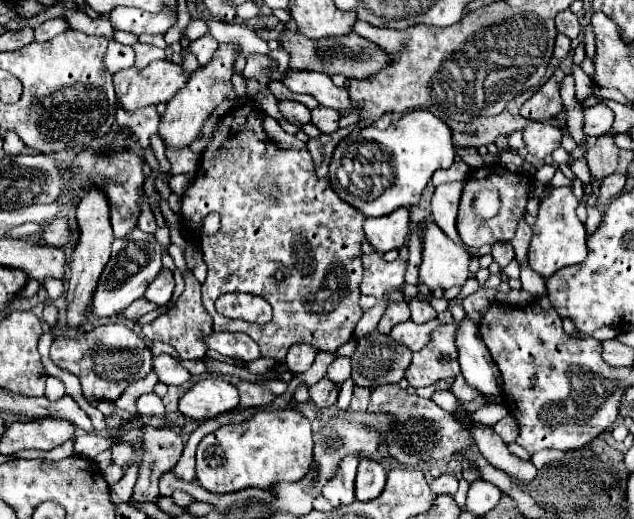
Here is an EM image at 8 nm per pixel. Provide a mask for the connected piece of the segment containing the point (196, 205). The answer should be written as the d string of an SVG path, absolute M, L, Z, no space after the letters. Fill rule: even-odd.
M248 99L244 105L240 105L236 111L234 111L234 109L228 111L228 115L222 117L222 119L216 123L216 127L214 127L214 131L212 131L212 139L210 139L208 147L202 151L202 165L200 165L200 169L198 169L198 177L196 177L196 181L188 187L188 191L182 195L182 225L184 225L188 231L196 231L196 229L202 225L202 219L204 219L208 213L212 213L212 211L220 213L220 229L218 229L218 233L216 233L216 235L210 235L210 237L200 237L200 239L198 239L200 249L202 249L202 257L204 257L204 263L208 265L208 277L206 277L206 281L202 283L202 301L204 301L204 307L206 307L206 311L210 313L210 317L212 317L212 321L214 321L212 329L214 329L214 331L246 331L246 333L258 343L262 357L270 357L270 359L274 359L276 363L284 363L288 349L290 349L292 345L296 345L296 343L308 343L308 345L312 345L312 347L316 347L316 349L320 349L320 351L334 351L334 349L338 349L340 345L344 345L346 341L350 341L350 339L354 337L356 323L358 323L360 317L362 317L362 309L360 309L360 305L358 305L360 291L358 291L356 285L360 285L360 281L362 281L362 249L360 249L360 245L362 245L362 241L366 239L366 237L364 237L364 231L362 231L362 223L364 223L366 217L362 217L360 211L354 211L354 207L350 207L350 203L338 199L338 193L330 187L328 177L318 179L318 175L314 175L314 161L310 159L310 153L308 153L308 151L278 149L278 147L268 139L268 135L266 135L266 131L264 131L264 127L262 127L264 117L266 117L266 115L264 115L264 111L260 109L260 105L258 105L256 101L250 101L250 99ZM276 271L282 271L282 275L284 275L282 281L276 281L276 277L274 277ZM304 285L330 285L330 287L324 289L324 291L320 291L318 295L314 295L312 301L310 301L310 307L304 311ZM230 291L252 293L252 295L258 295L258 297L266 299L266 301L272 305L272 309L274 309L272 321L266 323L266 325L254 325L254 323L240 321L240 319L222 317L222 315L214 309L214 301L216 301L218 295L230 293Z

